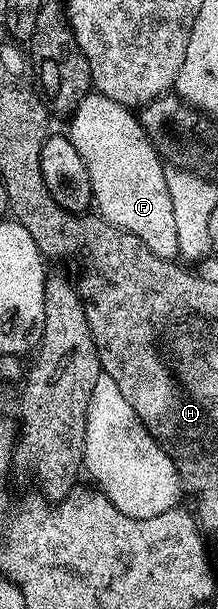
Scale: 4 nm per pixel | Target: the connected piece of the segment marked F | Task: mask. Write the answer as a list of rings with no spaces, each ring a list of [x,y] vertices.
[[[92,92],[83,97],[74,114],[70,115],[71,127],[66,127],[65,133],[71,139],[73,148],[81,152],[81,160],[85,160],[98,217],[113,224],[117,229],[140,238],[144,246],[148,246],[158,258],[171,260],[178,255],[179,249],[177,223],[173,217],[173,200],[169,200],[169,188],[165,184],[165,162],[148,138],[142,121],[131,114],[134,113],[129,112],[128,107],[119,106],[117,100],[109,100],[109,96]]]

